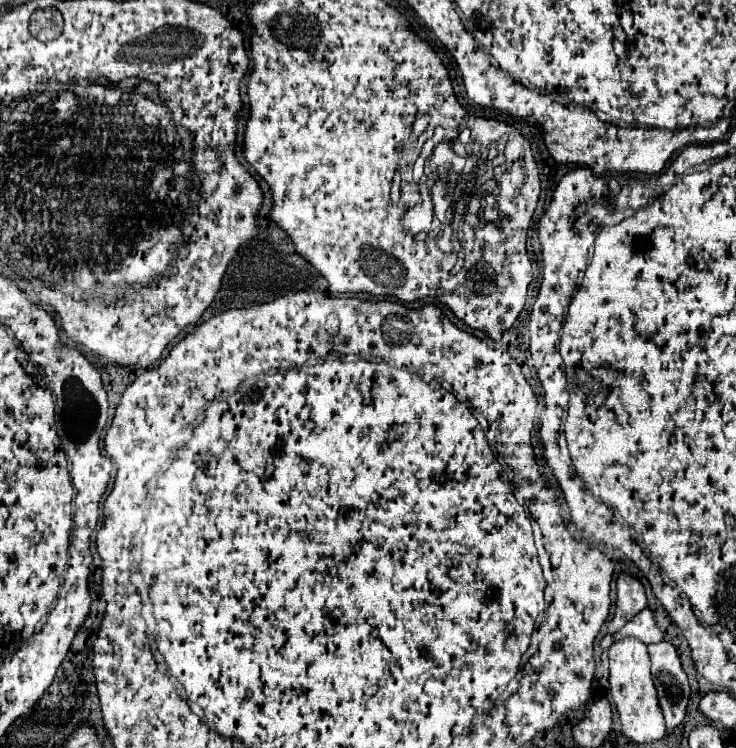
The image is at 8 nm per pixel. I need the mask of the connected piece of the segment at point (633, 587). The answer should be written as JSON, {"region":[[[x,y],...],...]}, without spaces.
{"region":[[[618,574],[616,612],[614,612],[614,618],[608,624],[608,630],[618,632],[626,622],[630,622],[644,608],[646,608],[644,586],[630,574]]]}

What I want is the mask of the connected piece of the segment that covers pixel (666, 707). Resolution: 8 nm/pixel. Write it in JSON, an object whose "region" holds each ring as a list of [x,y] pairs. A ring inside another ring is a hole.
{"region":[[[668,640],[648,644],[648,656],[652,662],[652,680],[658,690],[666,728],[670,732],[684,720],[690,698],[690,684],[686,672],[682,670],[676,648]]]}

